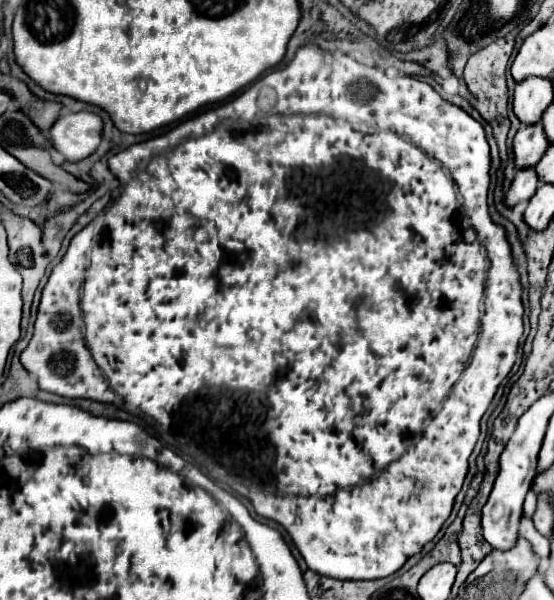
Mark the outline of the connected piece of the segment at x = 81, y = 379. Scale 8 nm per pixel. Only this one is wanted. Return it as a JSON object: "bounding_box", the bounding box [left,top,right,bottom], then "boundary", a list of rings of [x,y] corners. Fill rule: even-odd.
{"bounding_box":[21,45,524,579],"boundary":[[[305,45],[305,47],[301,47],[297,51],[297,55],[293,57],[293,61],[287,67],[267,73],[265,77],[261,77],[259,81],[246,89],[240,97],[238,95],[218,107],[181,121],[170,131],[158,137],[130,146],[128,149],[111,156],[108,165],[111,172],[117,176],[119,187],[98,216],[83,231],[79,231],[71,239],[71,245],[69,245],[67,253],[63,255],[61,263],[51,271],[51,277],[49,277],[49,281],[47,281],[47,285],[43,289],[43,295],[41,295],[41,305],[39,305],[33,337],[31,337],[29,345],[27,345],[27,349],[21,353],[23,367],[29,373],[37,375],[39,389],[43,389],[47,393],[55,393],[55,395],[69,397],[69,399],[93,399],[93,401],[107,401],[107,403],[115,403],[115,395],[119,393],[125,399],[125,403],[141,409],[149,417],[153,417],[161,425],[161,433],[163,433],[161,439],[163,441],[177,447],[179,453],[191,455],[197,465],[207,467],[211,479],[215,479],[215,481],[219,479],[221,483],[227,483],[233,491],[237,491],[239,495],[247,497],[259,517],[267,517],[267,519],[277,521],[279,525],[283,525],[285,531],[291,535],[295,547],[299,549],[301,557],[305,559],[305,563],[307,563],[307,567],[311,571],[317,571],[319,575],[329,575],[333,579],[385,579],[385,577],[393,575],[395,571],[399,571],[411,555],[419,553],[425,543],[433,541],[433,537],[439,533],[439,529],[447,521],[447,517],[449,517],[449,513],[453,509],[453,501],[455,501],[457,493],[461,491],[463,479],[465,479],[467,469],[469,469],[467,459],[473,453],[473,447],[475,447],[475,443],[479,439],[481,417],[485,415],[485,411],[487,411],[487,407],[489,407],[489,403],[491,403],[491,399],[495,395],[495,389],[501,385],[501,381],[509,375],[511,367],[515,365],[517,351],[519,351],[521,344],[520,339],[524,332],[522,320],[524,307],[521,301],[523,287],[521,287],[519,277],[517,277],[519,265],[513,261],[511,243],[507,241],[505,227],[491,221],[489,205],[487,205],[487,193],[489,193],[489,181],[491,181],[489,179],[491,155],[489,155],[489,143],[485,139],[483,125],[479,121],[475,121],[469,113],[465,113],[461,107],[445,101],[425,81],[419,81],[415,77],[387,77],[383,71],[365,67],[365,65],[361,65],[361,63],[349,59],[349,57],[341,57],[335,63],[325,65],[319,55],[309,55],[307,45]],[[381,131],[391,131],[389,133],[389,143],[385,143],[385,139],[381,139]],[[343,159],[365,159],[365,163],[369,163],[369,167],[373,167],[373,171],[381,171],[381,175],[385,175],[385,179],[389,179],[389,195],[385,195],[385,199],[383,199],[383,193],[373,195],[373,193],[365,193],[365,189],[357,189],[359,185],[365,185],[365,177],[361,177],[363,173],[355,173],[351,169],[347,169],[345,173],[333,173],[333,163],[337,163],[335,171],[343,171]],[[205,395],[207,395],[207,401],[215,401],[215,403],[201,403],[201,399]],[[409,449],[415,451],[415,457],[419,457],[419,461],[399,461],[401,455],[405,455]],[[217,463],[227,471],[217,471]]]}

